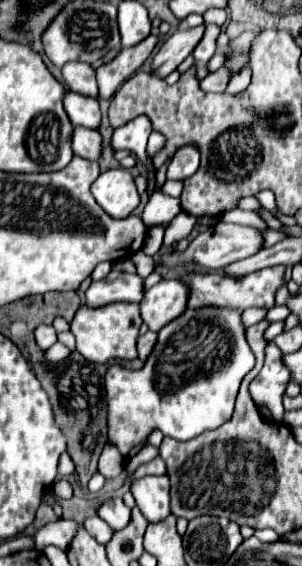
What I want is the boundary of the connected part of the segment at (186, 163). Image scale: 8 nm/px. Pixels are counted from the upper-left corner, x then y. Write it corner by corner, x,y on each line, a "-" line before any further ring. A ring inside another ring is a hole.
183,147
167,167
167,179
185,179
191,173
195,173
197,167
199,167
199,153
195,151
195,147

